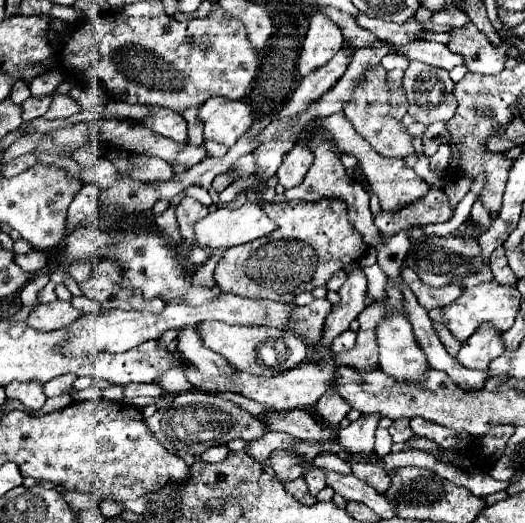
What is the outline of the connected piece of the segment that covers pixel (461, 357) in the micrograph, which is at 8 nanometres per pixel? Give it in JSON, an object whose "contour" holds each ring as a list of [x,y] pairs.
{"contour":[[[483,327],[473,337],[469,337],[469,341],[463,343],[463,347],[455,359],[461,365],[465,365],[467,369],[485,371],[487,365],[495,357],[499,357],[503,351],[505,351],[505,347],[501,345],[501,335],[493,329]]]}

